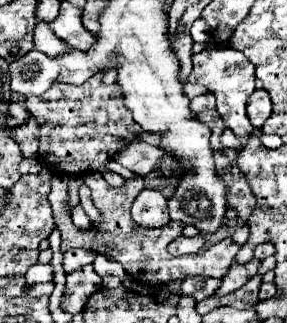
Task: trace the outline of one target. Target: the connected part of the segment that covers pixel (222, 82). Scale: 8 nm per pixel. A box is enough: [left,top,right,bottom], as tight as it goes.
[189,46,255,140]

